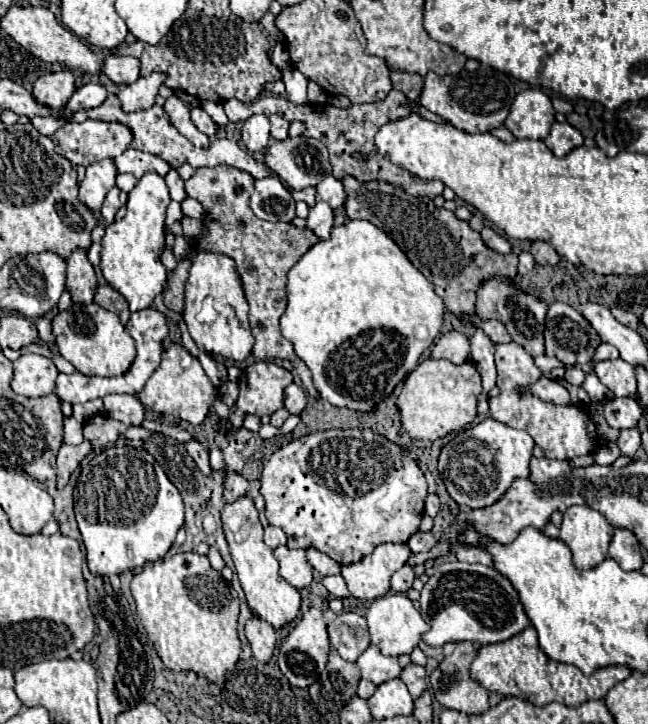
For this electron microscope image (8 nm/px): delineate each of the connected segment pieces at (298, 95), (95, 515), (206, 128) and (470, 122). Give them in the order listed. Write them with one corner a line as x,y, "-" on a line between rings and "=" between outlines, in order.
297,68
283,70
287,98
295,104
307,104
307,78
=
111,446
101,454
93,456
83,468
77,480
77,500
75,500
75,516
79,522
79,530
87,548
87,564
93,574
121,574
125,570
143,566
145,562
161,560
175,542
177,530
185,520
185,506
181,494
173,486
173,482
165,476
163,468
153,460
149,452
133,446
=
195,106
195,108
191,108
191,120
193,120
193,124
203,132
203,134
207,134
211,140
215,138
215,132
217,132
217,124
211,120
211,116
201,108
201,106
=
481,66
475,72
461,70
459,74
447,74
447,76
437,76
435,72
427,72
425,86
419,96
419,104
439,114
457,130
463,130
467,134
477,134
499,128
505,116
509,114
509,106
513,98
515,98
515,88
511,76
493,70
491,66

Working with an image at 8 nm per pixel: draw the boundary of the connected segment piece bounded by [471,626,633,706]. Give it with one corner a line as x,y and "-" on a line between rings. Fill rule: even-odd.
527,626
525,632
513,636
513,640
503,640
501,644
487,644
479,648
477,658
471,664
471,676
479,680
489,692
501,696
519,696
535,706
549,702
563,702
567,706
579,706
587,700
605,698
607,692
631,676
629,666
605,666
597,668
591,676
585,676
577,666
561,664
551,660
537,644
537,632
533,626

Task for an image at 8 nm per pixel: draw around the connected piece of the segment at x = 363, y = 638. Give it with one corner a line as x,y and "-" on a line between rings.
343,612
329,624
331,646
345,658
355,662
361,652
369,646
367,622
355,612

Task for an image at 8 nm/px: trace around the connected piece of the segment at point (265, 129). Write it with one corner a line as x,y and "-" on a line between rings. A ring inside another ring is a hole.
253,114
243,122
241,140
249,152
261,152
269,142
269,118
265,114

